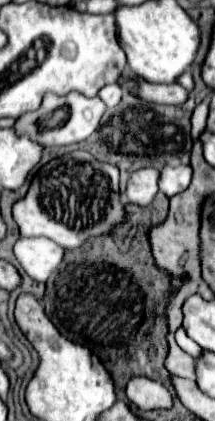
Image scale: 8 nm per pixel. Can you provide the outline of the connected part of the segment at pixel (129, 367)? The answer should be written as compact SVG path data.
M158 192L154 202L146 208L128 204L126 206L126 222L116 228L116 232L108 238L96 238L78 250L66 250L66 256L58 268L58 272L46 282L46 316L60 330L62 336L86 346L92 354L100 358L106 370L112 374L116 384L118 400L126 400L126 382L132 376L150 376L162 380L172 390L170 372L164 368L164 360L168 354L168 324L166 324L166 308L172 286L172 274L156 268L152 250L148 246L148 230L156 224L162 224L168 216L168 196Z

